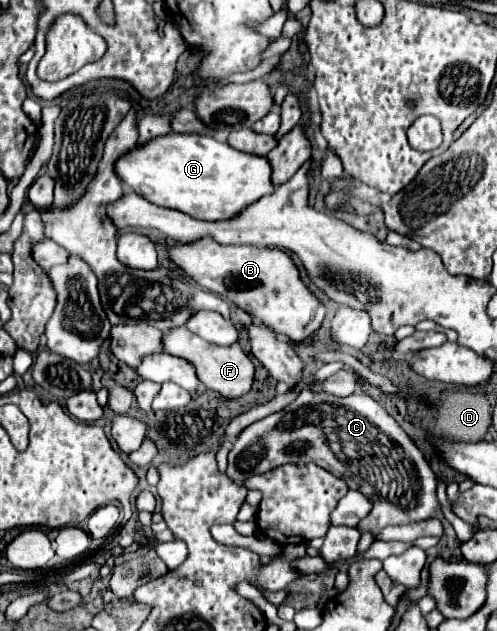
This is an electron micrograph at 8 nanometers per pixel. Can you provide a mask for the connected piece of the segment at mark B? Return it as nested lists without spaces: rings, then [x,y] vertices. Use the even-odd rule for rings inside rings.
[[[202,237],[192,243],[172,243],[168,247],[172,263],[182,269],[204,289],[228,297],[230,303],[244,309],[268,329],[302,341],[310,337],[322,323],[326,309],[300,281],[298,269],[288,253],[252,245],[220,245],[212,237]]]

